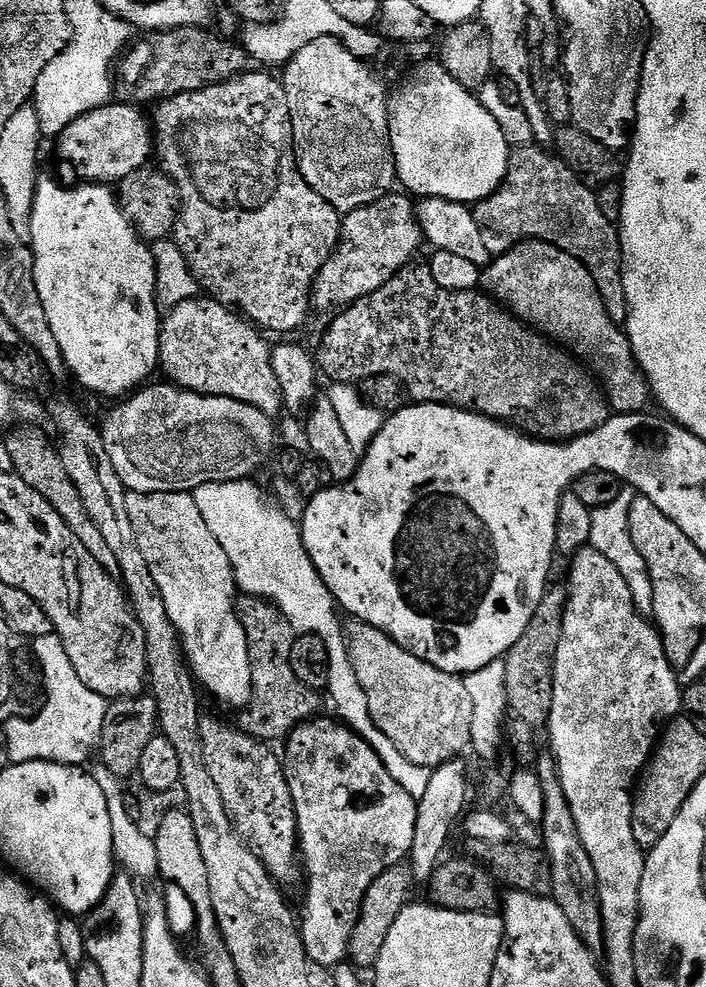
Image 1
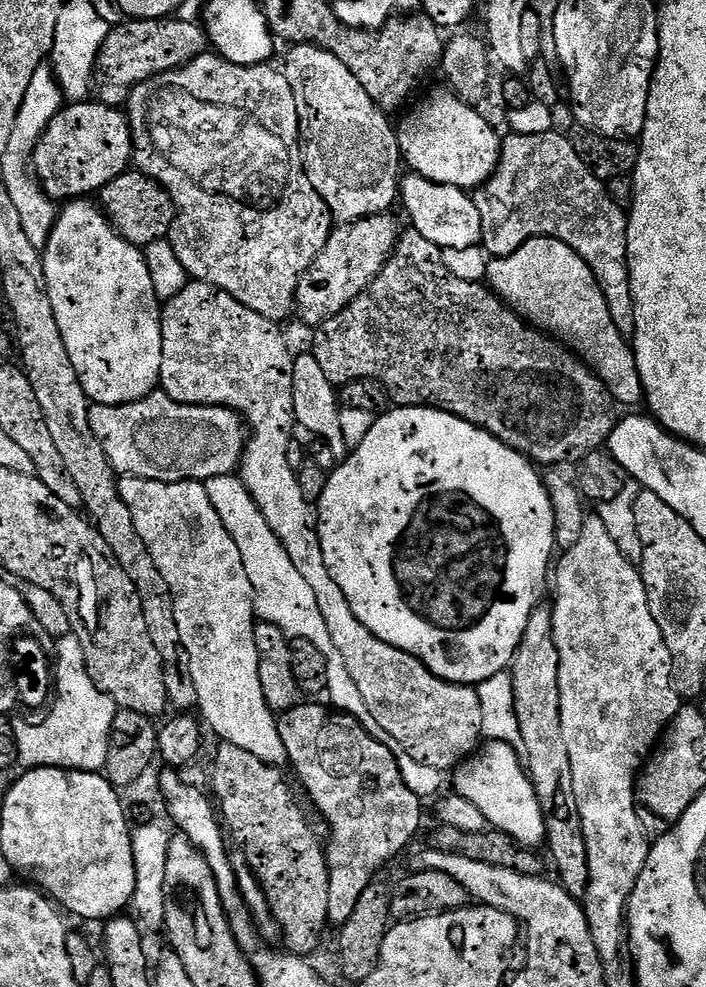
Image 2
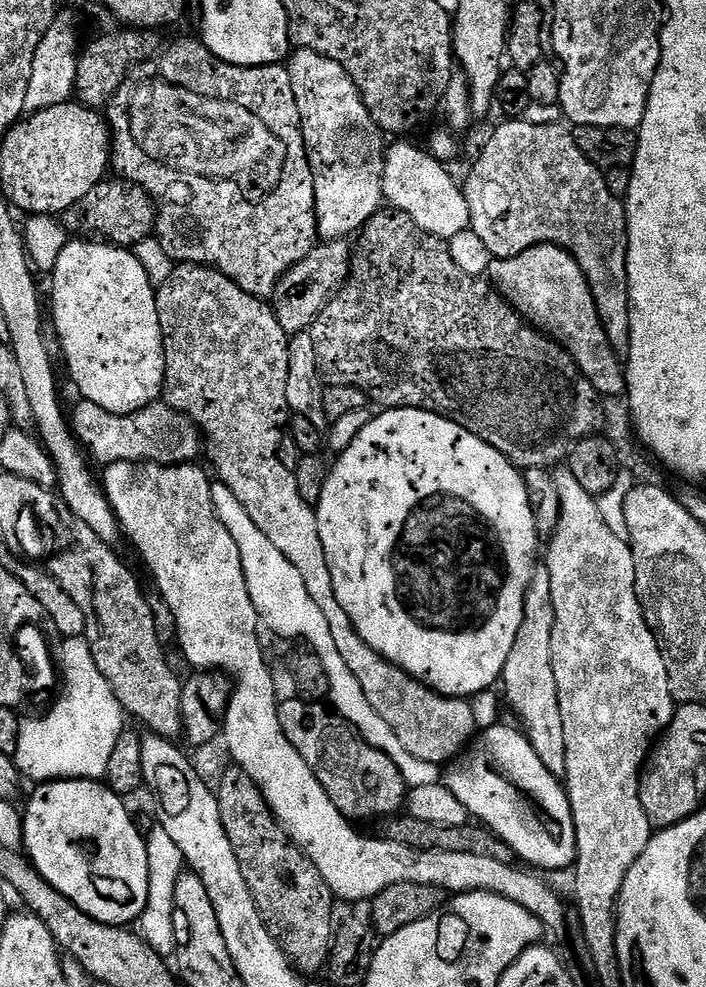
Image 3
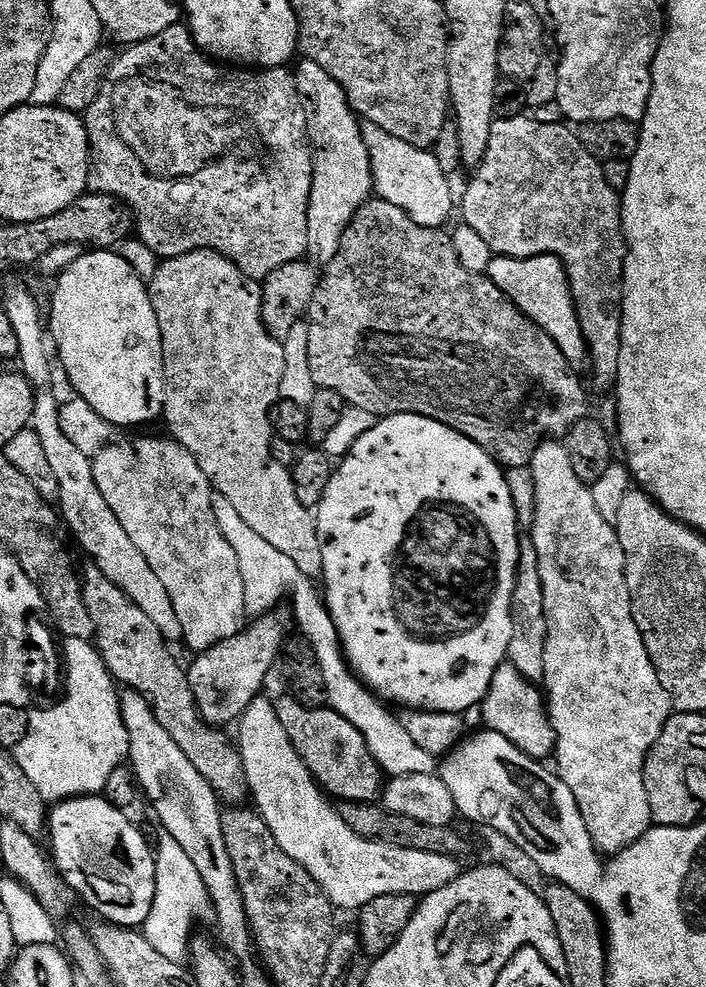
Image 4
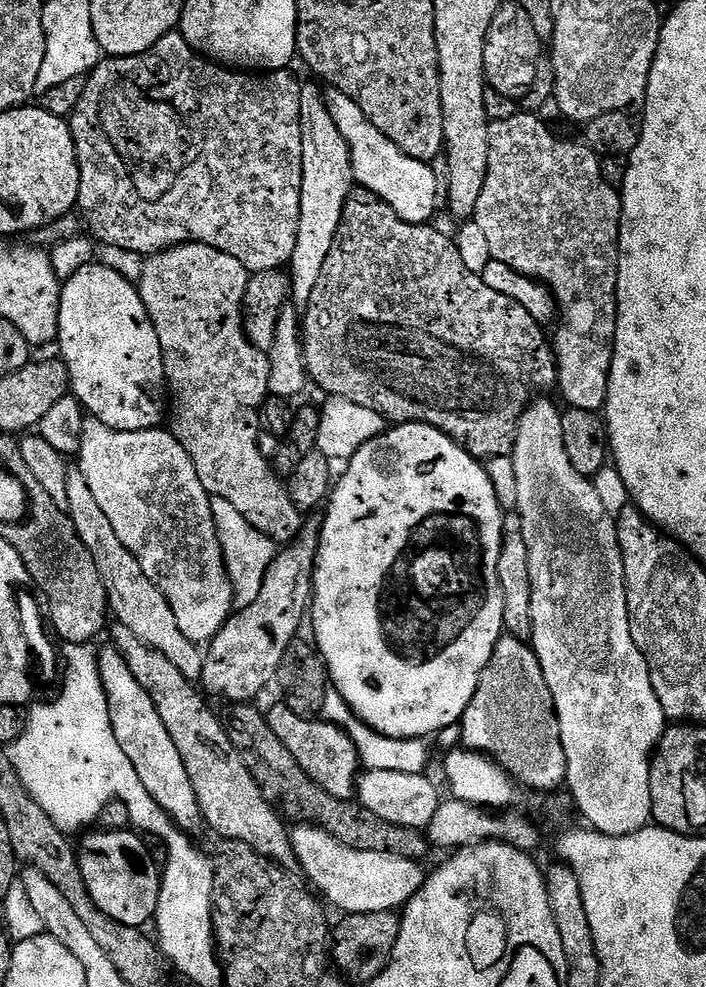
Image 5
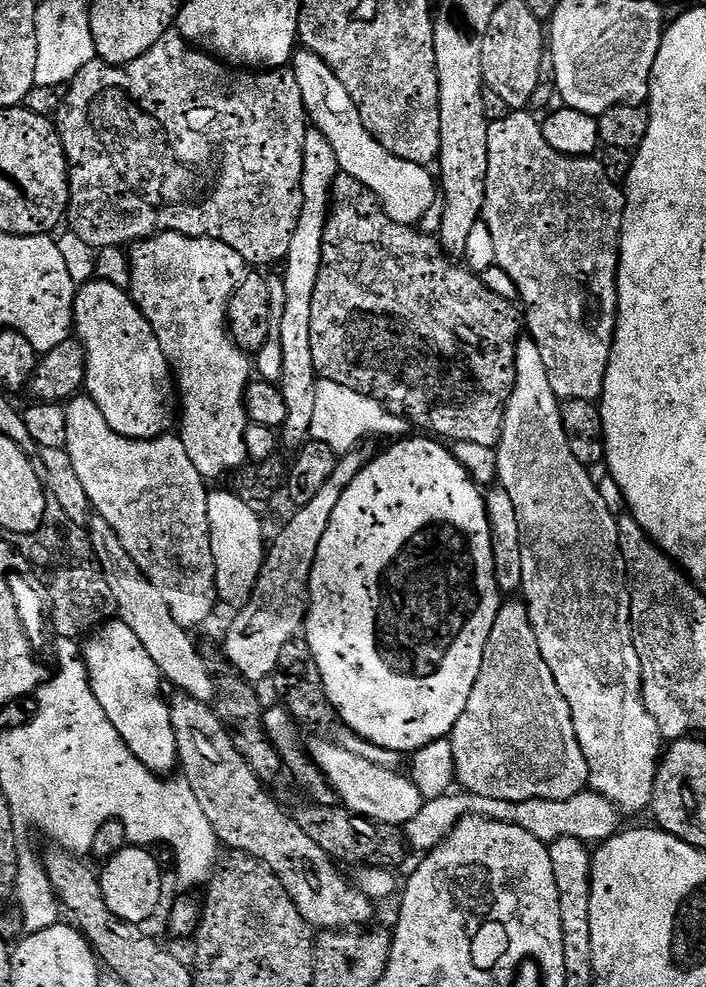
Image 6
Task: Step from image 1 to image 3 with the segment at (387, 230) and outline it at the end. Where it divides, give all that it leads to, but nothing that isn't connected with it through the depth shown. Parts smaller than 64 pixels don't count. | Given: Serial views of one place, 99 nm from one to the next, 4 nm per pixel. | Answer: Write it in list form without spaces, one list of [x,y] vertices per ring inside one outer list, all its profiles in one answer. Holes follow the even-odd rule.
[[[330,240],[317,243],[316,247],[302,258],[281,278],[276,293],[270,298],[273,312],[278,318],[278,326],[289,334],[306,332],[312,323],[322,314],[322,310],[330,303],[337,291],[348,281],[348,273],[352,271],[354,248],[348,240]]]

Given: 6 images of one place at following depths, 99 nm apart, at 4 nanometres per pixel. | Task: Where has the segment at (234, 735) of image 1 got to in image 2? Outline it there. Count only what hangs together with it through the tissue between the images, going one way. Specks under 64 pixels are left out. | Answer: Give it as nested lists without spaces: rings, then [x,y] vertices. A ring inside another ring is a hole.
[[[221,743],[219,747],[212,756],[211,792],[219,819],[262,886],[268,909],[280,927],[283,947],[291,955],[311,957],[324,931],[330,928],[330,880],[325,845],[322,840],[320,844],[308,825],[287,778],[277,765],[262,762],[233,744]]]

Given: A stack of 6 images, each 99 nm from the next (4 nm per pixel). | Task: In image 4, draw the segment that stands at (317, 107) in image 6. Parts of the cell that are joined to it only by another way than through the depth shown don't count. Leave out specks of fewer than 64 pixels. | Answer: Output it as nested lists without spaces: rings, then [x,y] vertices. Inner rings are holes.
[[[367,122],[360,124],[360,133],[370,156],[375,195],[398,206],[414,222],[443,229],[452,212],[452,188],[431,151],[410,146],[410,142],[402,142],[402,138],[394,138],[394,134]]]

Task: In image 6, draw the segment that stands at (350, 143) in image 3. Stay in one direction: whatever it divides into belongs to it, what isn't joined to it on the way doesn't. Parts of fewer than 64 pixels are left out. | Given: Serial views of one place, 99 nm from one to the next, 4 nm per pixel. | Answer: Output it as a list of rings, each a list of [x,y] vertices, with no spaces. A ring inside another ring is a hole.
[[[314,126],[309,127],[304,143],[302,162],[302,210],[294,238],[290,238],[290,250],[283,261],[284,313],[278,316],[278,344],[310,344],[310,310],[314,306],[314,290],[324,266],[324,228],[328,225],[332,186],[340,172],[340,163],[334,154],[334,146]]]

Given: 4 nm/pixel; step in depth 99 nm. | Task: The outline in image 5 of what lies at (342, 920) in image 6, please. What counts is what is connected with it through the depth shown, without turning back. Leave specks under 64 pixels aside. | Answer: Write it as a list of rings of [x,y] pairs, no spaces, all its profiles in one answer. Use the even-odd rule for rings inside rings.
[[[117,623],[115,627],[111,643],[126,658],[130,672],[150,694],[170,738],[174,738],[174,746],[178,746],[178,754],[182,754],[186,774],[190,774],[207,827],[212,827],[224,840],[246,841],[256,852],[281,866],[295,865],[298,859],[292,848],[289,825],[284,825],[285,817],[271,800],[264,797],[260,783],[250,774],[242,762],[240,751],[230,742],[223,719],[212,713],[205,693],[188,680],[186,674],[182,674],[182,670],[166,658],[166,654],[154,650],[138,634],[134,634],[134,630],[122,623]]]

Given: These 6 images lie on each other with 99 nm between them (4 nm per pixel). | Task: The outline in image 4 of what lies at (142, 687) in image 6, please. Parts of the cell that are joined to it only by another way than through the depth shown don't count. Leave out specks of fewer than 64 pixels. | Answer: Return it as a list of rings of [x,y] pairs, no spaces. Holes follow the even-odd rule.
[[[131,690],[121,691],[119,697],[120,714],[128,735],[130,767],[136,773],[137,785],[143,795],[144,792],[148,795],[160,819],[159,827],[167,832],[168,839],[178,842],[178,846],[186,850],[190,862],[194,862],[198,874],[202,874],[202,882],[206,882],[208,897],[212,899],[216,932],[221,940],[219,943],[238,959],[248,960],[254,956],[252,927],[248,925],[244,900],[230,862],[230,854],[226,854],[226,842],[222,838],[221,801],[202,774],[190,766],[190,758],[178,750],[178,742],[174,742],[174,738],[162,730],[162,722],[158,722],[148,699],[141,692]]]

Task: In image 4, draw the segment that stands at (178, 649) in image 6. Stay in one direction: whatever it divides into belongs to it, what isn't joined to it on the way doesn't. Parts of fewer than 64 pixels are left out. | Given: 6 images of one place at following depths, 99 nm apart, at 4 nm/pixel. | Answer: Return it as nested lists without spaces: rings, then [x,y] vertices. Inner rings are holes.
[[[12,288],[8,292],[8,297],[3,297],[2,303],[6,306],[6,314],[10,314],[10,323],[14,325],[14,330],[18,333],[19,371],[36,389],[34,414],[30,427],[33,432],[38,434],[38,439],[42,441],[46,458],[50,461],[50,467],[58,478],[58,490],[60,491],[58,512],[67,531],[69,533],[72,531],[76,535],[77,542],[88,554],[87,559],[95,562],[98,570],[102,570],[102,574],[106,574],[106,578],[110,578],[110,582],[114,582],[114,586],[118,586],[118,590],[126,593],[130,602],[134,602],[138,606],[138,610],[142,610],[142,614],[146,614],[146,618],[150,618],[150,622],[154,622],[154,626],[164,635],[165,640],[169,642],[179,641],[182,637],[182,622],[178,622],[178,614],[174,614],[174,602],[170,602],[170,594],[166,594],[166,586],[162,586],[158,574],[154,574],[154,570],[150,570],[150,562],[146,562],[146,558],[142,558],[142,550],[138,550],[138,546],[134,546],[134,542],[130,542],[130,534],[126,534],[126,530],[122,530],[122,522],[118,522],[118,518],[114,518],[114,510],[110,510],[106,498],[102,498],[98,484],[94,482],[92,457],[82,454],[82,450],[75,448],[59,426],[59,412],[62,404],[60,400],[56,401],[55,394],[48,389],[52,384],[54,360],[53,357],[52,360],[48,357],[50,340],[46,335],[46,324],[45,321],[43,324],[40,318],[40,308],[36,305],[35,298],[24,288]]]

